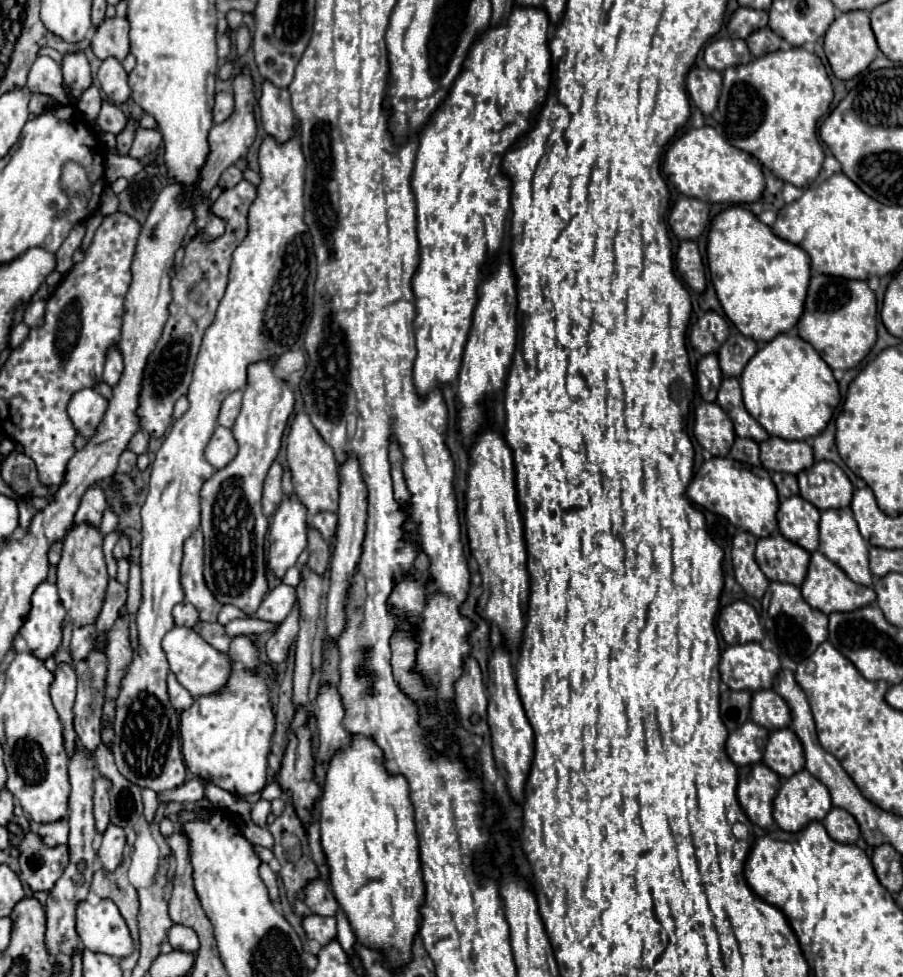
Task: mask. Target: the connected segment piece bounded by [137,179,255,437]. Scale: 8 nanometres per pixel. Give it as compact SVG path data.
M245 179L231 189L223 189L223 193L211 207L211 213L225 221L225 233L213 241L205 241L201 233L195 235L185 247L185 259L177 269L177 275L171 279L173 301L169 307L169 319L165 323L161 339L157 341L153 353L147 359L139 393L137 417L141 429L145 429L149 437L165 435L167 427L173 421L175 401L187 395L205 329L213 323L219 299L223 297L223 291L227 287L227 271L231 265L231 255L247 235L247 211L253 199L255 199L255 185L251 185Z

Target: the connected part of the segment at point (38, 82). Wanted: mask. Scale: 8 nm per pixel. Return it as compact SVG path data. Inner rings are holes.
M39 55L35 63L31 65L29 77L27 77L27 87L31 93L45 93L51 95L55 103L69 103L63 99L63 75L61 75L61 65L53 61L51 57Z

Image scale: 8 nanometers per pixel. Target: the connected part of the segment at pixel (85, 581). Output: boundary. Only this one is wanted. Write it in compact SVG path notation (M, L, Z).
M87 523L73 527L63 539L63 553L57 565L57 589L59 589L61 603L67 611L67 617L75 627L91 625L97 621L99 611L103 607L107 583L109 583L109 575L103 557L103 537L99 529Z

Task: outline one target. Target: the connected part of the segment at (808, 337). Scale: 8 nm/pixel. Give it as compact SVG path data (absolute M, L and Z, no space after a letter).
M813 273L807 303L797 323L799 337L811 343L831 369L853 369L859 365L877 339L877 299L867 281L849 281Z

